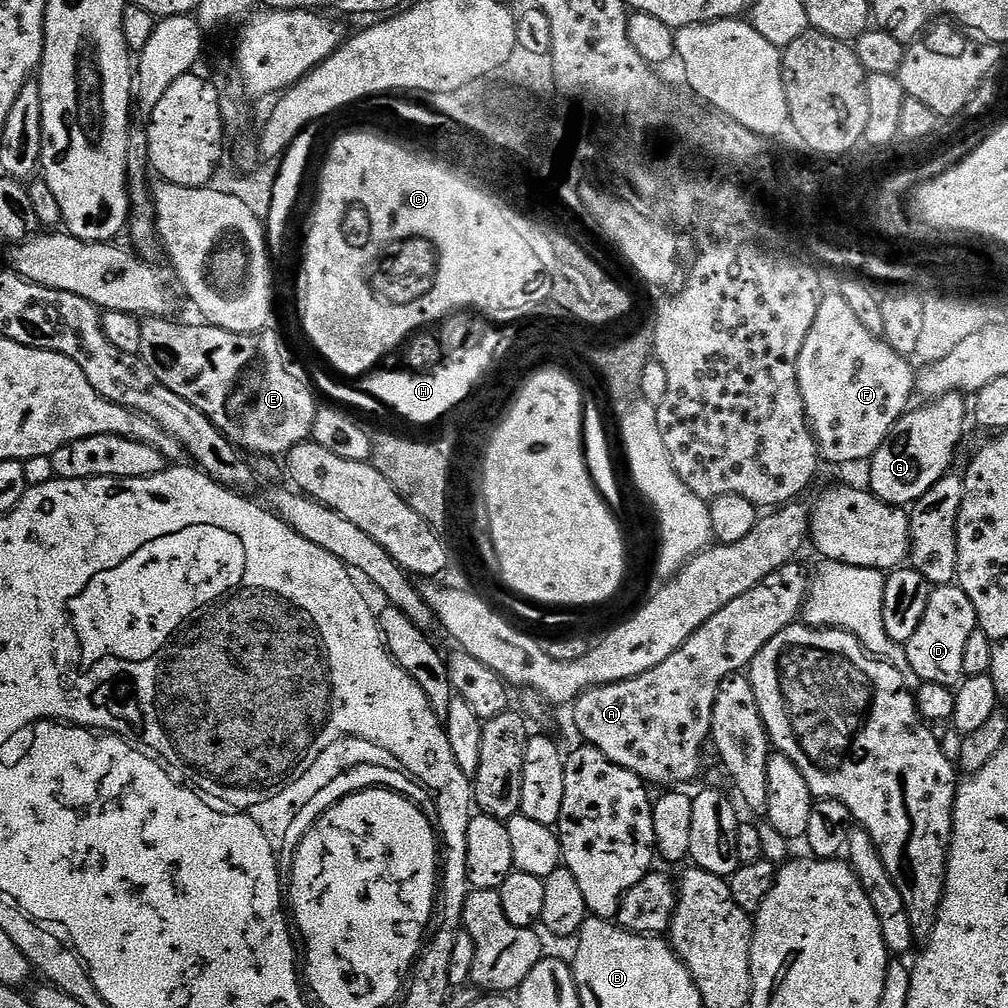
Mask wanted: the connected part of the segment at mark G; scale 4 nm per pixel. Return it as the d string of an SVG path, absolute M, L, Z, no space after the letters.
M948 392L936 400L924 402L921 408L915 408L901 416L867 465L867 487L872 495L887 504L911 506L930 490L930 486L949 475L952 455L964 436L966 400L961 393Z

